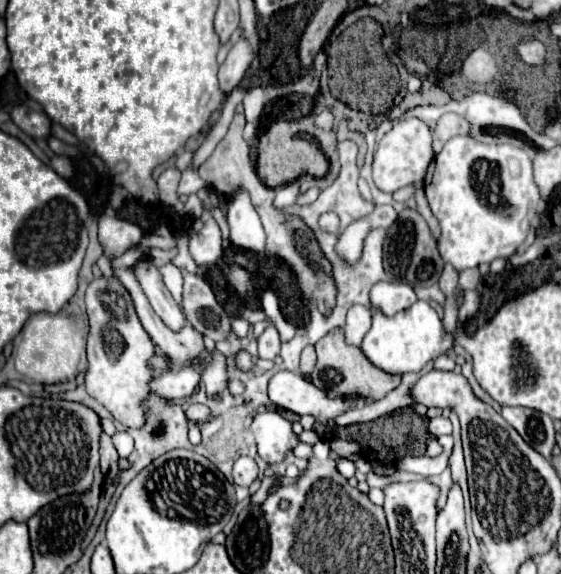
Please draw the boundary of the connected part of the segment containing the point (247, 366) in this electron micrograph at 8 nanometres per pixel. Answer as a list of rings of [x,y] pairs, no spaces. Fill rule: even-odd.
[[[246,349],[238,351],[238,353],[234,355],[234,365],[236,365],[240,371],[244,371],[244,373],[252,371],[252,355],[250,355]]]

